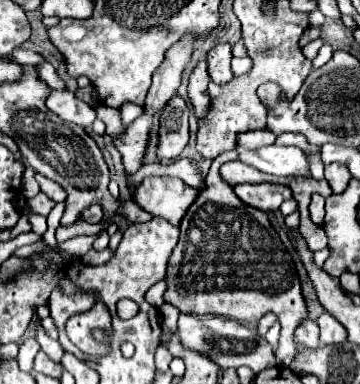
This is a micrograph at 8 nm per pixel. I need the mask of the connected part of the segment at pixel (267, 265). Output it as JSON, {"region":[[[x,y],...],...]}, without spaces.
{"region":[[[210,170],[204,188],[200,190],[196,202],[188,208],[180,222],[180,240],[168,260],[166,270],[166,292],[164,300],[176,306],[184,314],[198,314],[198,316],[224,316],[234,318],[240,324],[256,324],[260,316],[266,312],[274,312],[282,324],[280,342],[275,351],[277,366],[288,368],[292,358],[296,356],[296,342],[294,330],[306,318],[306,302],[300,290],[300,280],[292,262],[292,256],[284,248],[280,236],[272,228],[266,212],[260,212],[236,198],[234,190],[220,180],[218,172]]]}

